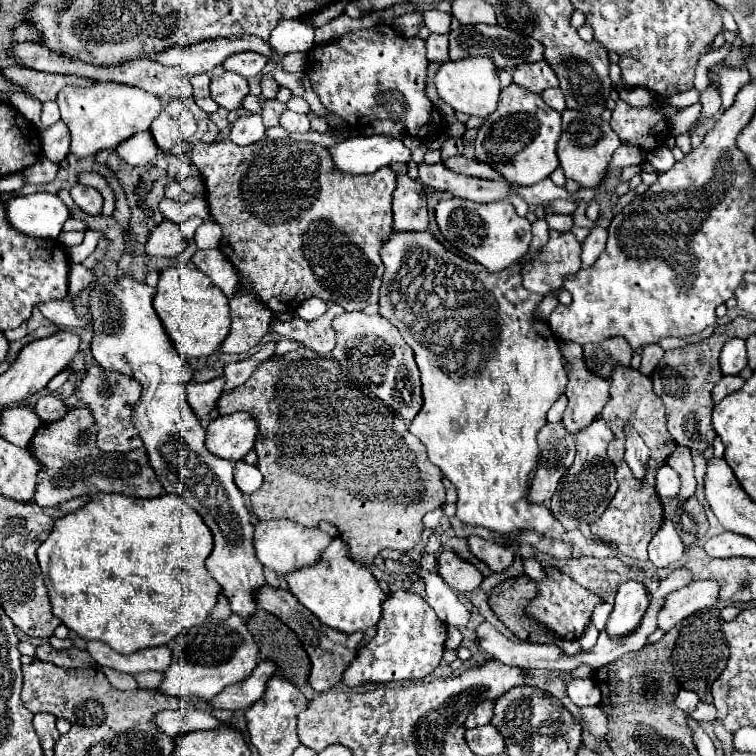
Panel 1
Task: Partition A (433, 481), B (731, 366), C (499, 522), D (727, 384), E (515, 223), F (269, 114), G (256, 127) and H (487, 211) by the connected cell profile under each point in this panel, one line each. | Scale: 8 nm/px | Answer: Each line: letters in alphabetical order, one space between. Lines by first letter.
A
B
C
D
E H
F
G

